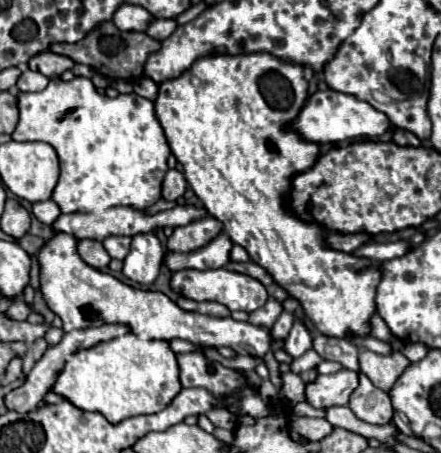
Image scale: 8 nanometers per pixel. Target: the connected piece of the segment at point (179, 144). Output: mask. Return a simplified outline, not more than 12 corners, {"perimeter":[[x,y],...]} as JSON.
{"perimeter":[[197,59],[155,113],[189,187],[315,331],[369,337],[381,269],[285,203],[305,69]]}

